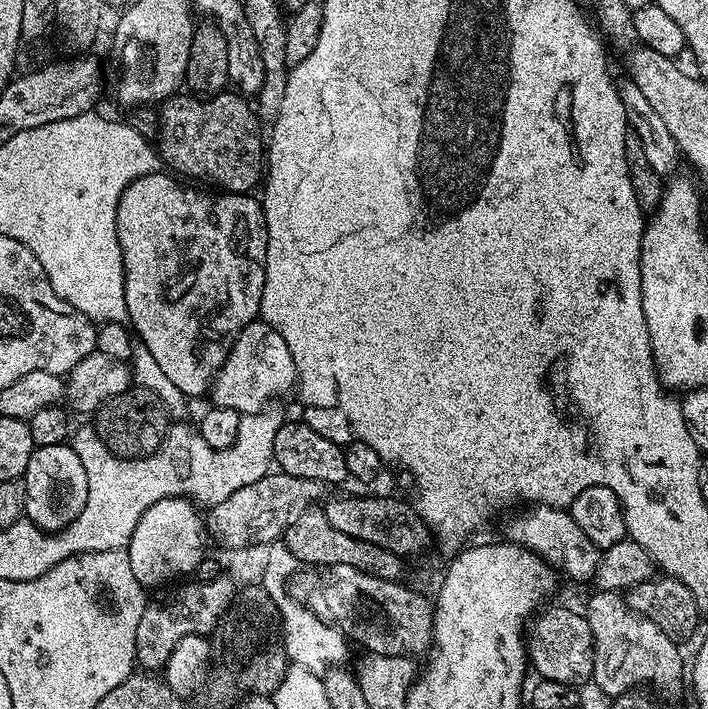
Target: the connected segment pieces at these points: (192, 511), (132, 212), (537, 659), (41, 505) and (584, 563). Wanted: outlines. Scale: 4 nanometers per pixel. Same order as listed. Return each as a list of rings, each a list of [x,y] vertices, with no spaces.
[[[185,497],[166,498],[162,502],[154,502],[154,506],[142,514],[138,526],[134,526],[126,551],[130,558],[130,570],[134,570],[134,578],[138,578],[145,589],[152,590],[167,580],[179,581],[184,578],[179,576],[192,574],[198,562],[206,557],[206,520],[196,511],[197,505]]]
[[[163,171],[151,172],[133,182],[122,194],[118,202],[118,242],[122,246],[122,262],[124,263],[124,289],[126,290],[126,306],[128,320],[133,333],[144,343],[146,351],[152,355],[157,364],[159,375],[170,378],[174,386],[180,391],[181,397],[200,396],[209,391],[212,381],[221,366],[226,362],[238,334],[250,321],[260,316],[260,299],[264,293],[264,263],[266,262],[266,246],[268,245],[268,231],[264,221],[264,209],[259,199],[255,200],[252,194],[216,194],[216,197],[207,196],[196,188],[184,189],[179,179],[171,175],[163,176]]]
[[[547,608],[531,621],[526,632],[526,651],[534,672],[536,668],[535,675],[573,686],[580,686],[583,680],[591,681],[594,646],[587,615],[572,608]]]
[[[71,443],[46,446],[37,451],[28,464],[26,487],[24,516],[37,528],[44,529],[45,533],[61,532],[70,522],[74,522],[74,518],[78,518],[78,514],[82,514],[82,506],[86,506],[88,479],[82,458],[74,454]]]
[[[533,504],[525,509],[509,522],[507,539],[543,556],[557,573],[565,572],[572,580],[591,581],[599,568],[602,550],[583,533],[570,512],[545,504]]]

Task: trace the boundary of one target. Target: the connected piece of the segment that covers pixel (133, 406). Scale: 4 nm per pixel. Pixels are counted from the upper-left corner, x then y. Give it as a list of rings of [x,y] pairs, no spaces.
[[[147,386],[129,387],[127,392],[110,398],[95,413],[94,427],[100,441],[116,456],[125,460],[138,460],[145,456],[153,456],[160,449],[160,444],[167,436],[170,421],[166,416],[165,401],[154,394]]]

